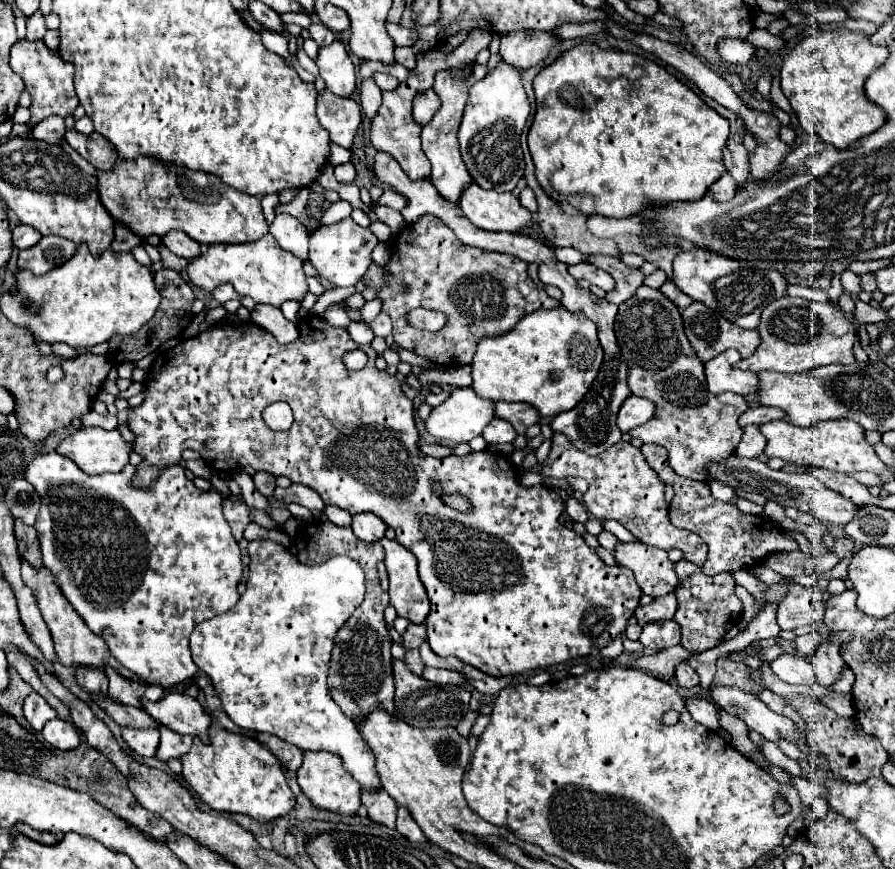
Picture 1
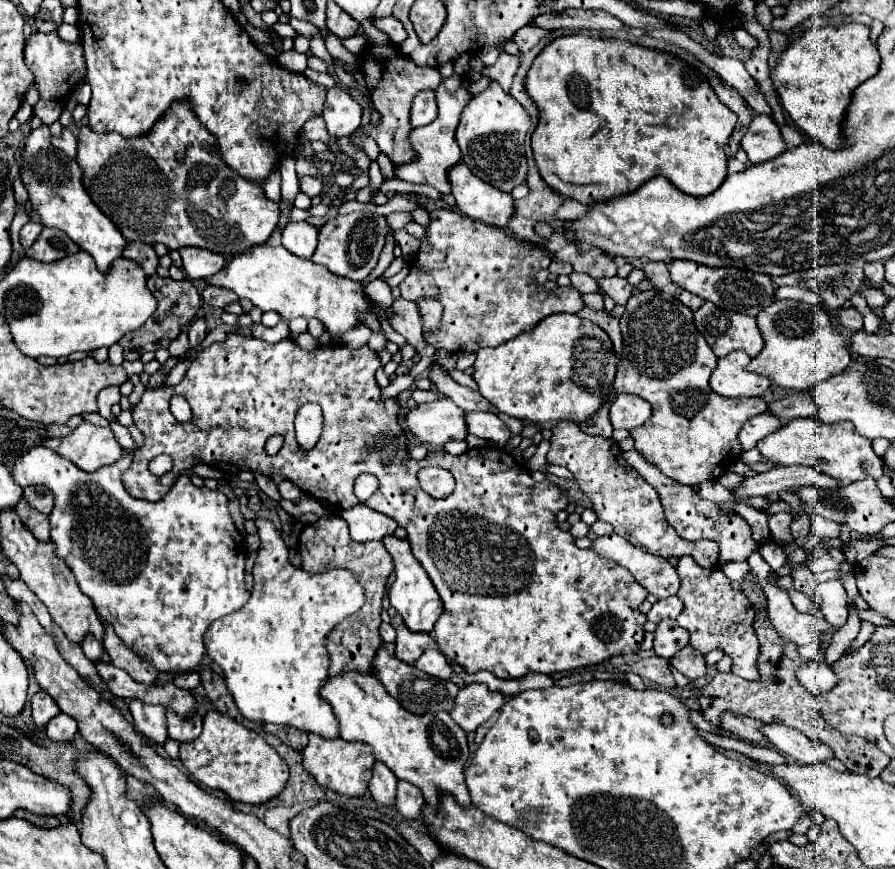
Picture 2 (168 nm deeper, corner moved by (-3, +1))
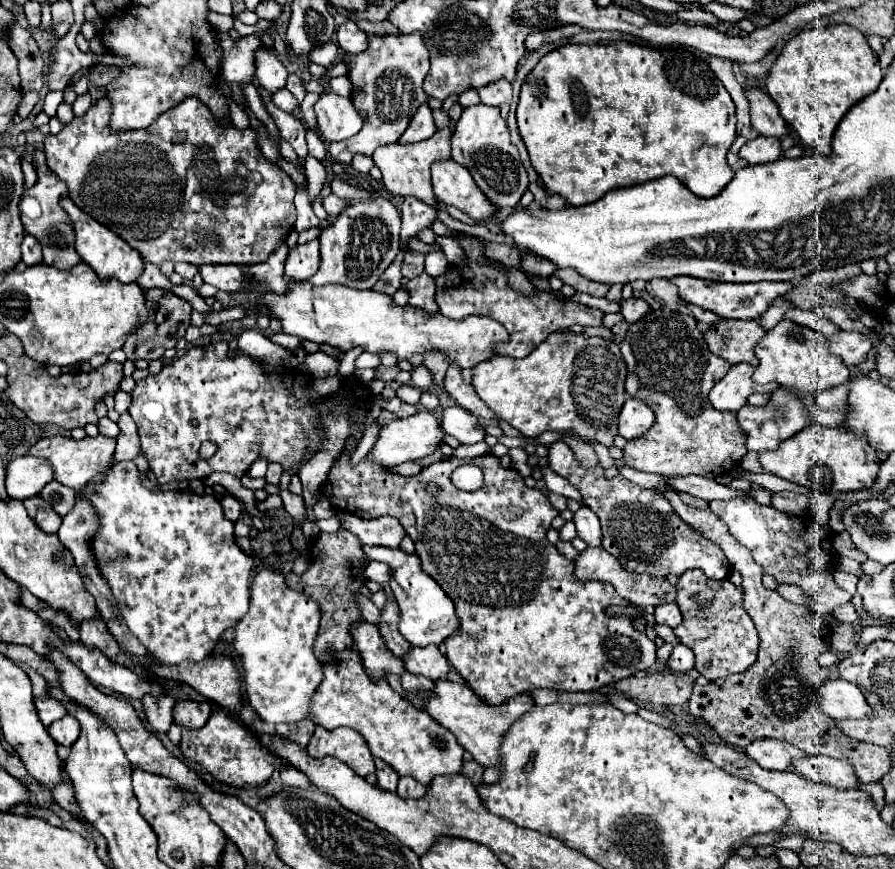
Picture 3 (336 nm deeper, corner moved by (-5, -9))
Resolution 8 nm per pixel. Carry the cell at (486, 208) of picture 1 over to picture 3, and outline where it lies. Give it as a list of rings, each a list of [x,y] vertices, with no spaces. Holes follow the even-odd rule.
[[[455,161],[435,163],[431,167],[433,191],[445,205],[453,205],[467,213],[477,223],[499,223],[495,205],[479,191],[477,183],[465,167]]]

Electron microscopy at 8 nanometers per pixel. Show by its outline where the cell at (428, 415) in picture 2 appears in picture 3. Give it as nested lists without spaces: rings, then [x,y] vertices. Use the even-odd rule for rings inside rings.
[[[423,409],[413,417],[395,419],[391,423],[383,425],[381,431],[379,431],[377,443],[369,451],[369,457],[375,463],[385,465],[385,467],[395,467],[395,465],[405,463],[405,461],[419,461],[419,459],[431,455],[435,449],[439,449],[445,443],[443,437],[445,437],[445,431],[441,429],[441,421],[431,411]]]

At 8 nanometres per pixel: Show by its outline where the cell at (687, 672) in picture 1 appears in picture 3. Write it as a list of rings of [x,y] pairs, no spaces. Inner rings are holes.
[[[685,645],[673,647],[673,653],[669,657],[667,667],[673,673],[689,673],[695,667],[695,655],[693,655],[693,651],[689,651],[689,647],[685,647]]]

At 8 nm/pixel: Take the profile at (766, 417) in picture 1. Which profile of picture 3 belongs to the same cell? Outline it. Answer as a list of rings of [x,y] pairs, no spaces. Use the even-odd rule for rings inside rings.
[[[847,385],[819,393],[815,397],[815,403],[809,405],[811,421],[823,427],[839,427],[841,419],[845,417],[845,399],[847,399]]]

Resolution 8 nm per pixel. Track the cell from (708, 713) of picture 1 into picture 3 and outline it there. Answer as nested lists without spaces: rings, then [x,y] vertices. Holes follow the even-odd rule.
[[[755,739],[747,745],[745,753],[765,769],[785,771],[793,757],[805,757],[805,753],[783,739]]]

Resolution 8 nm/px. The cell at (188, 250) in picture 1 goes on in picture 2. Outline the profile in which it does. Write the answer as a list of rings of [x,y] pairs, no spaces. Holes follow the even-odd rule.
[[[179,249],[179,253],[189,279],[211,277],[227,263],[221,253],[211,253],[209,249]]]

